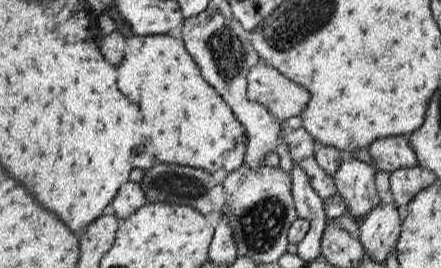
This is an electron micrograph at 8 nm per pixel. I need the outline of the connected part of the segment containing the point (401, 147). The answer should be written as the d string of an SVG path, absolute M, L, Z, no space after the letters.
M408 135L382 137L368 147L374 165L382 171L394 171L417 165L416 155L409 145Z

